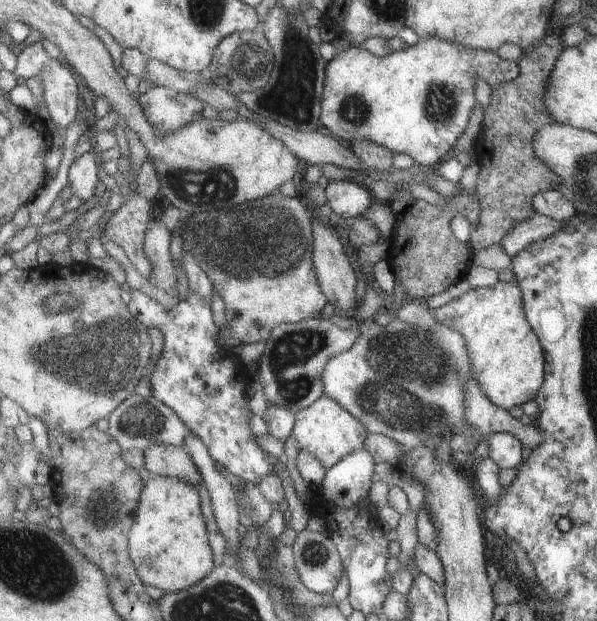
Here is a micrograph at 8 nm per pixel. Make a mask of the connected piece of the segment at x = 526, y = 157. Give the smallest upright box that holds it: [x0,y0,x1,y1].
[467,26,563,251]

